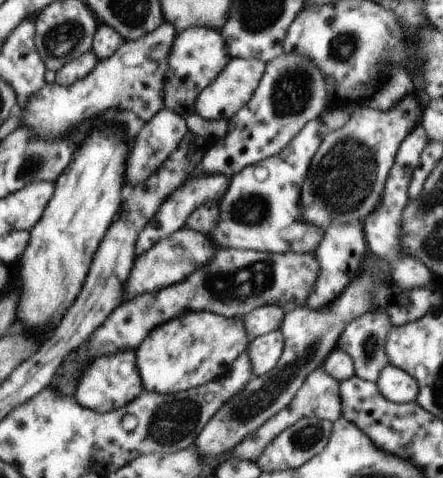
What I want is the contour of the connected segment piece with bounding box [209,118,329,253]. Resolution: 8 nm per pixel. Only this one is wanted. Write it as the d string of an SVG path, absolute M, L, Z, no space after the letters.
M319 118L311 120L282 152L235 174L228 191L219 200L220 220L216 228L209 232L215 245L269 253L312 252L323 234L320 228L310 228L310 224L300 218L300 186L308 174L310 161L328 133L328 126Z

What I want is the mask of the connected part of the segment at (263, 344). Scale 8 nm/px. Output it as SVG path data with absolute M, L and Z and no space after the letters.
M279 329L249 341L247 350L252 360L254 376L262 376L276 367L284 346L285 338Z

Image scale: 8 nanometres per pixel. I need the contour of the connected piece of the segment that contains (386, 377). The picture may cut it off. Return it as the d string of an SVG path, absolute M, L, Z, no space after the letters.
M388 363L377 380L380 394L394 404L411 403L417 400L418 384L410 373L404 372L401 368Z

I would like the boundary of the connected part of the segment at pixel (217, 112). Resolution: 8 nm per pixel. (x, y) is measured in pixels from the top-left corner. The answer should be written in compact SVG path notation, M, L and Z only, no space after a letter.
M231 58L212 84L209 84L196 100L196 114L208 120L229 120L253 98L256 87L264 78L266 62L258 58Z

